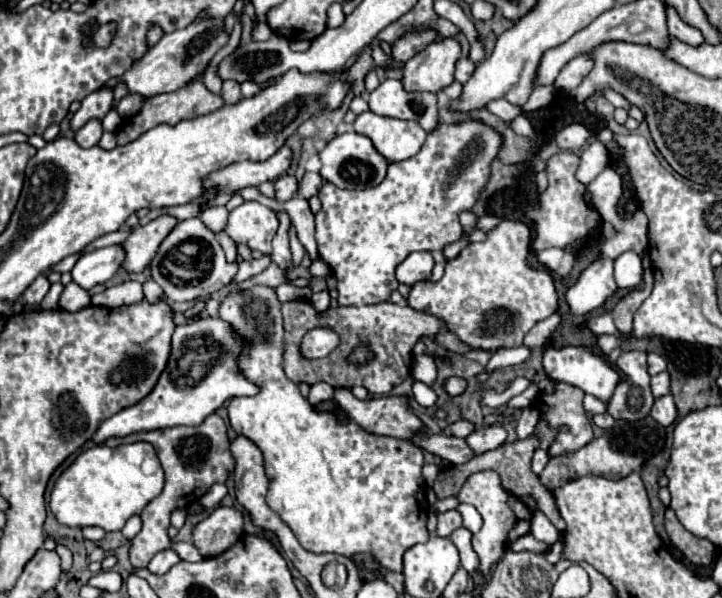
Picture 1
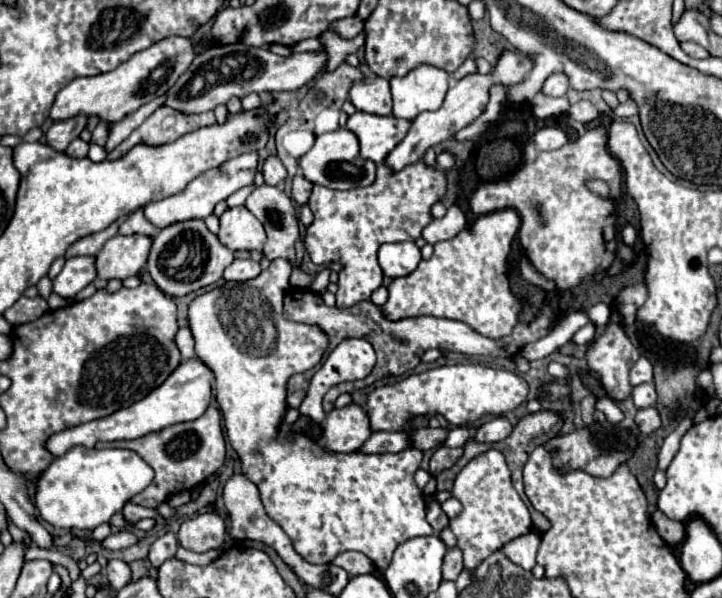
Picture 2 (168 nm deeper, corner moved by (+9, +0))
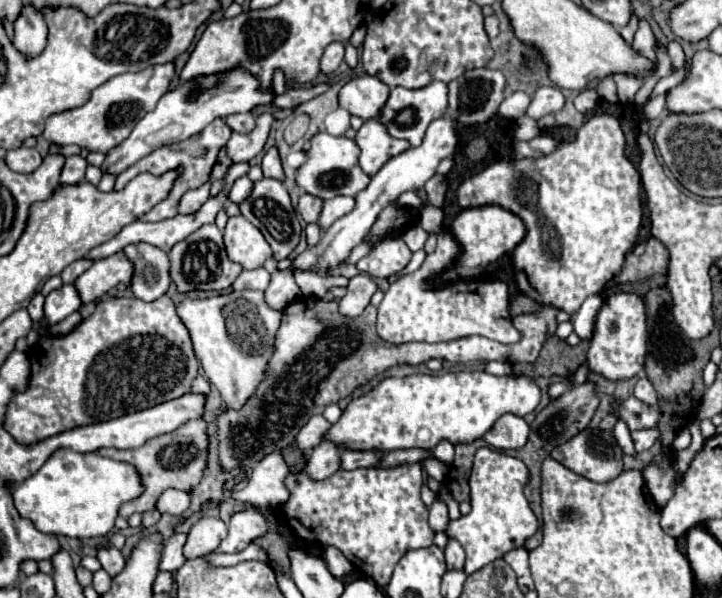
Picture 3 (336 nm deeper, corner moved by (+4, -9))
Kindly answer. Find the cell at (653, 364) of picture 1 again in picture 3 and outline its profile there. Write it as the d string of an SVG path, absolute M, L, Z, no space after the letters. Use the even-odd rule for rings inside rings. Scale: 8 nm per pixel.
M642 377L642 379L636 383L636 387L634 387L634 397L638 397L640 401L644 401L644 403L648 403L648 405L656 405L656 403L658 403L658 395L656 395L652 383L650 383L646 377Z

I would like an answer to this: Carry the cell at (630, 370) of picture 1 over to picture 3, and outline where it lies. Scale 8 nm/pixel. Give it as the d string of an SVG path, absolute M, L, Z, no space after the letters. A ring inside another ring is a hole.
M614 293L604 301L596 315L596 325L588 349L588 367L590 371L604 375L612 381L634 377L644 369L646 341L646 309L642 297L636 293ZM610 323L616 323L618 329L610 331Z

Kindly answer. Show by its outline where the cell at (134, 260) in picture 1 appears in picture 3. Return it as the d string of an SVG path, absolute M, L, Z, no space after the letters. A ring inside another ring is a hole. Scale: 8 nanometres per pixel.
M120 251L120 253L114 253L106 259L94 261L90 265L90 269L86 269L74 281L74 287L78 291L80 301L86 305L90 301L100 301L118 283L128 285L130 279L132 279L132 263Z

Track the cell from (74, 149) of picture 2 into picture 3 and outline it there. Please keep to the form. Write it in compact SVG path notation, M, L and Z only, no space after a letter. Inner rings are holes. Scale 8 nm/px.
M80 155L68 157L66 163L64 163L64 169L62 169L62 175L60 175L60 183L62 185L78 185L78 183L82 183L86 167L88 167L88 163Z

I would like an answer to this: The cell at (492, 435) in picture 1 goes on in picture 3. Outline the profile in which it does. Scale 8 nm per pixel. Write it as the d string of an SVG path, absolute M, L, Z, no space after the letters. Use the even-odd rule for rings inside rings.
M506 413L490 427L490 431L484 435L484 441L502 451L520 449L528 441L528 433L530 425L522 417Z

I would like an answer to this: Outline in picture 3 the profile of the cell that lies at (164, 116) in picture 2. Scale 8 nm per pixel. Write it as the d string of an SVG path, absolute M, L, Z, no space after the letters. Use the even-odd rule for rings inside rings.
M214 119L214 123L206 125L198 135L192 135L190 139L182 141L182 143L172 143L168 147L160 147L156 151L152 151L150 155L142 157L138 163L134 163L132 167L128 167L124 173L120 173L116 177L116 185L114 185L114 191L120 191L124 189L124 185L128 181L132 181L138 173L152 173L152 175L164 175L166 171L176 171L176 169L182 169L180 175L176 177L174 181L174 187L170 189L168 197L158 203L156 207L152 207L148 213L140 215L138 221L162 221L162 219L168 219L168 217L174 217L178 215L178 203L180 203L180 197L190 191L190 189L198 189L202 187L202 183L208 183L210 179L210 173L212 173L212 167L216 163L216 157L218 157L218 151L228 143L230 139L230 127L222 121L222 119Z

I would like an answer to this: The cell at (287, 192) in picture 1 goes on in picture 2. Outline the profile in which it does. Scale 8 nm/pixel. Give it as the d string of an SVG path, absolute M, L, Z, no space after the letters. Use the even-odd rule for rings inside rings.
M267 158L267 162L263 164L263 178L265 178L265 184L269 186L279 186L287 176L287 170L285 166L281 164L279 158Z

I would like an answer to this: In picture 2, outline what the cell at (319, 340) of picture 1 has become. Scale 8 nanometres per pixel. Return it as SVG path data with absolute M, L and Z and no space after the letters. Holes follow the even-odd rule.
M277 258L267 270L253 280L227 282L203 296L197 296L189 306L189 326L195 336L195 354L215 374L215 394L225 420L227 436L233 450L239 454L243 472L259 488L265 512L285 530L293 548L307 562L329 564L347 548L359 550L369 556L379 570L391 562L395 548L415 536L435 534L425 520L425 496L417 488L413 474L421 464L421 450L409 448L399 454L365 454L361 450L349 454L333 454L321 442L305 436L303 432L283 430L283 416L287 412L287 382L293 372L305 372L319 364L329 338L321 334L319 326L305 326L289 322L281 314L283 292L289 288L293 264Z

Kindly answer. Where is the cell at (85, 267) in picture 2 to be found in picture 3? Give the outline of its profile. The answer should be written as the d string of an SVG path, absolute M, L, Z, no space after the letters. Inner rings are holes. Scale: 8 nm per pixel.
M62 285L60 289L56 289L50 295L46 295L44 319L46 319L48 327L54 327L62 319L66 319L74 311L78 311L80 305L82 305L82 301L80 301L74 285Z

